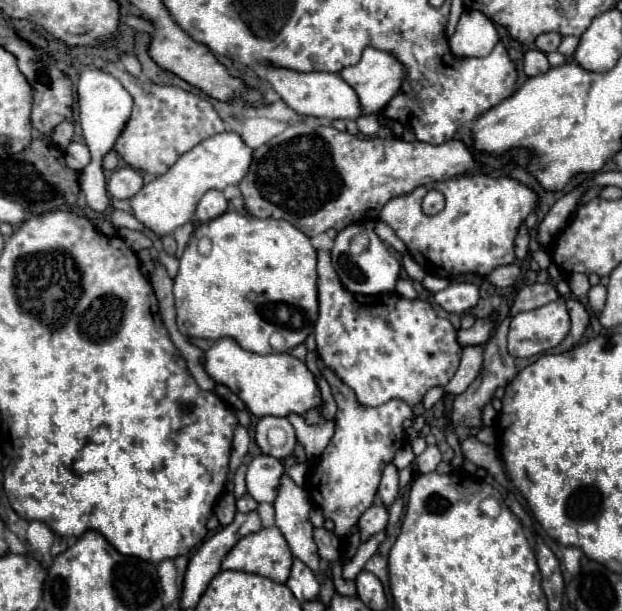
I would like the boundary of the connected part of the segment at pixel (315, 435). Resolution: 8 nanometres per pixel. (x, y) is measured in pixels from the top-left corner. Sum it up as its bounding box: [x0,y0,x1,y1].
[288,415,334,459]

